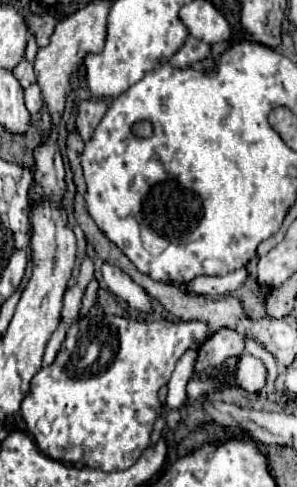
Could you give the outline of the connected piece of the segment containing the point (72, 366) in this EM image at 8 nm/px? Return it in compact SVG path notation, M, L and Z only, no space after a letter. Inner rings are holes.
M83 317L69 329L63 347L53 365L43 367L31 381L31 393L21 403L21 415L33 433L39 449L57 459L69 463L83 463L87 467L95 467L101 471L121 471L129 469L141 453L149 447L153 423L161 413L161 403L157 399L157 391L165 385L175 369L177 359L189 349L197 349L207 339L207 329L201 321L153 321L139 323L123 317ZM107 335L111 339L111 359L101 365L99 361L91 365L83 365L83 357L87 347L95 337ZM45 419L49 429L41 431L37 421Z

